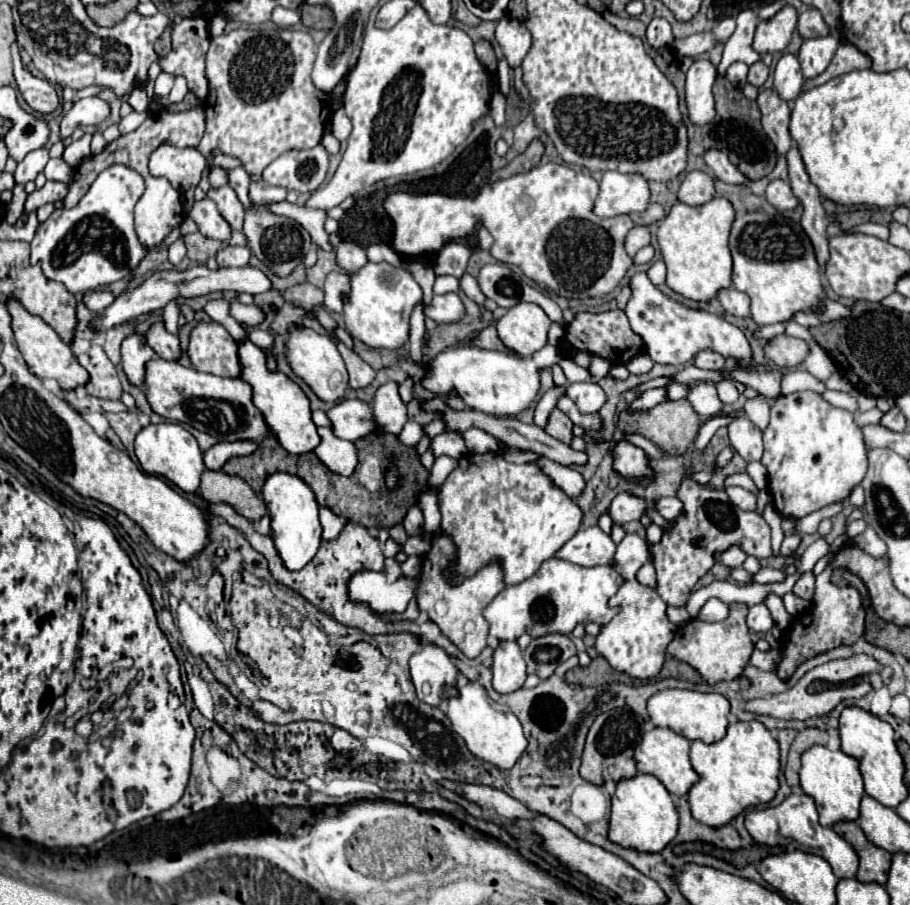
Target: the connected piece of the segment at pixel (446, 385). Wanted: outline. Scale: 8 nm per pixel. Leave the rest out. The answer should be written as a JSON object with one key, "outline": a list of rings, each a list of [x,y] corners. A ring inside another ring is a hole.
{"outline":[[[452,347],[430,359],[428,371],[420,383],[426,391],[438,397],[450,395],[454,391],[470,409],[496,417],[514,417],[528,409],[536,397],[540,387],[540,373],[534,357],[486,351],[478,347]]]}

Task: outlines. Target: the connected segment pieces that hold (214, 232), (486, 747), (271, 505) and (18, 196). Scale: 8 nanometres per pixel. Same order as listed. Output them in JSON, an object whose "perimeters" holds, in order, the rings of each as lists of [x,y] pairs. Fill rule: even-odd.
{"perimeters":[[[[204,197],[202,201],[196,201],[188,215],[196,221],[202,235],[206,235],[210,239],[220,239],[220,241],[230,239],[230,225],[222,219],[222,215],[218,213],[212,199]]],[[[466,683],[464,687],[458,687],[458,691],[460,695],[448,701],[448,719],[452,729],[466,741],[472,755],[496,765],[498,769],[512,769],[528,749],[528,739],[524,737],[518,717],[508,707],[492,701],[480,683]]],[[[274,473],[266,479],[262,497],[266,501],[272,519],[270,523],[272,539],[284,567],[288,571],[300,571],[312,561],[322,543],[322,527],[318,523],[318,503],[312,489],[300,477],[288,473]]],[[[16,185],[14,187],[14,197],[12,197],[12,201],[6,205],[6,221],[10,223],[10,225],[14,225],[18,219],[20,219],[20,215],[24,213],[24,203],[26,203],[26,191],[24,191],[24,187],[22,185]]]]}

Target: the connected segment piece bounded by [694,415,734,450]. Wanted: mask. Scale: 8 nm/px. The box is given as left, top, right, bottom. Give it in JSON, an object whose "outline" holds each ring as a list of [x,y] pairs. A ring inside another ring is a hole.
{"outline":[[[716,415],[716,417],[708,419],[706,423],[702,423],[694,442],[694,448],[696,448],[695,450],[703,450],[710,442],[716,432],[716,429],[718,429],[718,427],[726,427],[732,419],[734,419],[734,417],[722,417],[722,415]]]}

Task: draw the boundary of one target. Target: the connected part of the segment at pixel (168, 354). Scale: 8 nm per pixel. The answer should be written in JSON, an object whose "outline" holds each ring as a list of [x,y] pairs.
{"outline":[[[158,321],[154,323],[148,333],[146,333],[148,345],[156,351],[156,355],[160,355],[162,359],[168,361],[178,361],[182,357],[182,349],[180,349],[180,341],[178,335],[172,335],[164,329],[164,323]]]}

